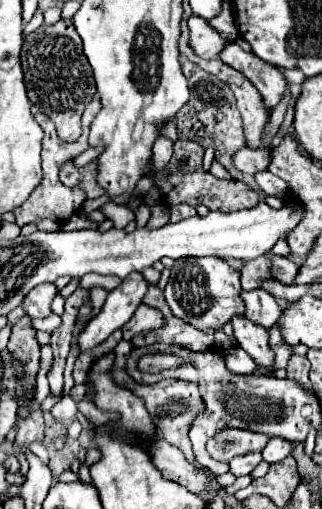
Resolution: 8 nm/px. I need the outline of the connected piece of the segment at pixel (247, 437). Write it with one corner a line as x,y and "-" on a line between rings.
223,428
223,430
219,430
219,434
229,434
231,446
225,445
225,453
223,453
224,450
220,450
215,439
211,438
207,442
207,451
215,460
227,463
234,456
243,456
249,452
261,452
269,440
269,436
239,430
239,428

